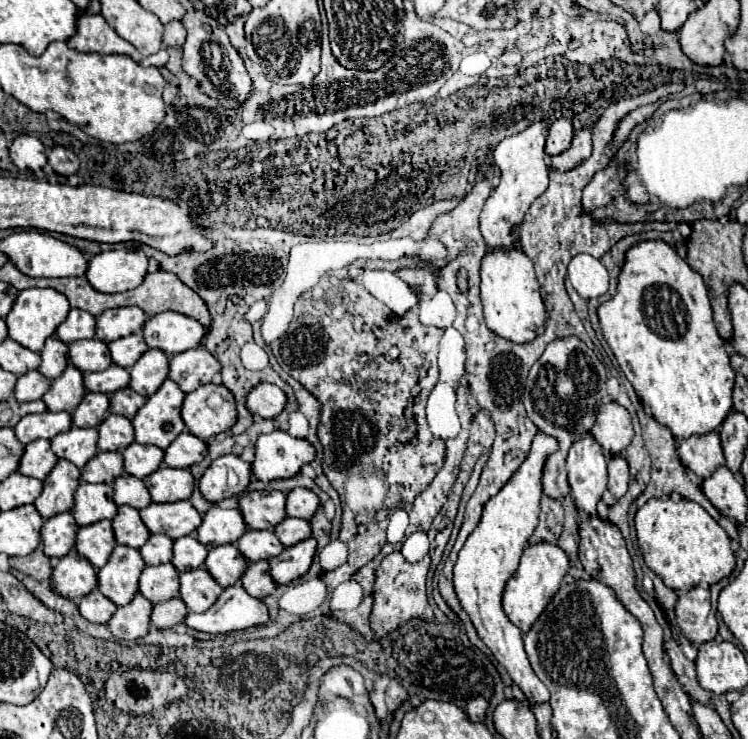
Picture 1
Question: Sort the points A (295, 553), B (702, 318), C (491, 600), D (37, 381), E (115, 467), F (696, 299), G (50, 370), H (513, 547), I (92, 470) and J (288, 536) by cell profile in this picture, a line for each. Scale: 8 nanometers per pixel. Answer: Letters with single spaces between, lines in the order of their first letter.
A
B F
C H
D
E I
G
J

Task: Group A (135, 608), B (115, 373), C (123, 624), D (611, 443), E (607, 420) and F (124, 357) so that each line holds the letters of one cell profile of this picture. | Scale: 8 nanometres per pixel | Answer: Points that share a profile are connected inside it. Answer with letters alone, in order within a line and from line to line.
A C
B
D E
F

